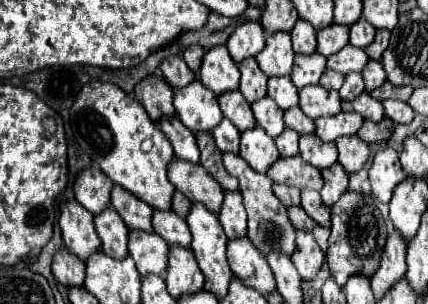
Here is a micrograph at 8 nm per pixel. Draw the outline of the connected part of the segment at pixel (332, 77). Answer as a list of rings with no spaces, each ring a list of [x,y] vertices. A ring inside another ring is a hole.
[[[326,69],[324,71],[324,75],[320,77],[320,85],[324,87],[324,89],[334,89],[334,91],[338,91],[340,87],[342,87],[342,83],[344,83],[344,75],[340,75],[340,73],[336,73],[336,71],[332,71],[332,69]]]

